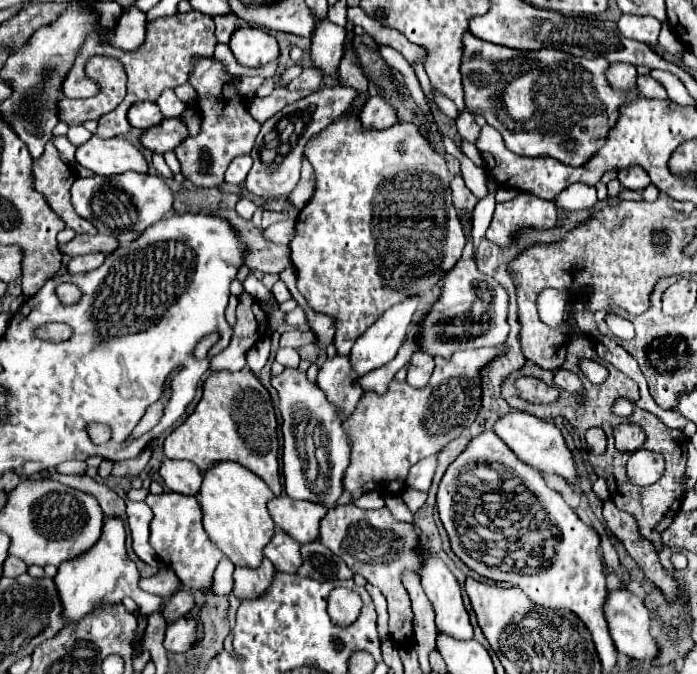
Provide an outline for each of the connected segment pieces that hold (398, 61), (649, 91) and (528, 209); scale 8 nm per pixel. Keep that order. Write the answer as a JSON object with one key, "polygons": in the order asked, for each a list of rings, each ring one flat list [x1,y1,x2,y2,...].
{"polygons":[[[386,46,380,48,380,54,382,54,382,58,386,60,386,64,390,64,390,66,402,76,402,80,404,80,404,84,406,84,410,96,412,96,412,98,416,100,416,104,424,110,424,114,430,116,428,104,426,104,426,100,424,100,424,92,422,92,420,82,418,82,418,78,416,78,416,74,414,74,414,68,408,64,408,60,404,60,396,50,386,48]],[[464,36,464,56,462,56,462,82,466,92,466,106,474,114,482,114,486,122,496,128,508,150,520,156,550,156,566,166,584,166,600,146,604,146,608,132,618,120,618,110,638,96,644,98,666,98,666,90,652,76,638,76,636,88,632,92,622,92,610,86,606,80,606,70,610,62,606,58,580,58,564,50,542,48,536,52,520,52,504,46,496,46,474,36]],[[521,193,514,200,498,204,494,220,486,236,498,246,510,246,520,230,550,230,556,224,556,207,530,193]]]}

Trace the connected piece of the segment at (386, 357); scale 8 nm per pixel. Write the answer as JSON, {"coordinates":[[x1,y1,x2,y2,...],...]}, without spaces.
{"coordinates":[[414,296,414,298,404,298,404,302,398,302,396,306,392,306,390,310,386,310,352,346,352,352,350,352,350,360,352,360,352,366,358,374,366,374,374,368,380,368,384,364,388,364,400,350,400,346,404,344,404,338,406,338,406,332,410,328,410,322,414,318,414,314,418,312,418,304,420,304,420,296]]}

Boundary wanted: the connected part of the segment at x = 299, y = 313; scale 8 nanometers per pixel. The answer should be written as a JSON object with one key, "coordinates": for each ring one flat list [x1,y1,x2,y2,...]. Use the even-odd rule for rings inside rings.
{"coordinates":[[296,306,290,314,286,314,286,324,290,324,290,326,306,324,306,312,300,306]]}

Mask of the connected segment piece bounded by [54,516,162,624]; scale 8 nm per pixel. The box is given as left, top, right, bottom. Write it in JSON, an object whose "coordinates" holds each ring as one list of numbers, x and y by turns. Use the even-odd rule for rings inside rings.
{"coordinates":[[104,516,104,530,102,536,98,538,96,546,92,546,92,550,86,550,84,554,62,562,62,566,58,568,58,574,54,578,62,604,64,604,64,622,78,622,82,616,86,616,88,612,92,612,94,608,104,604,104,598,112,598,112,602,122,602,122,598,130,596,136,604,138,604,138,612,142,616,148,616,156,610,162,608,162,598,142,592,138,588,138,568,136,564,128,558,126,554,126,530,124,530,124,522,118,516]]}

